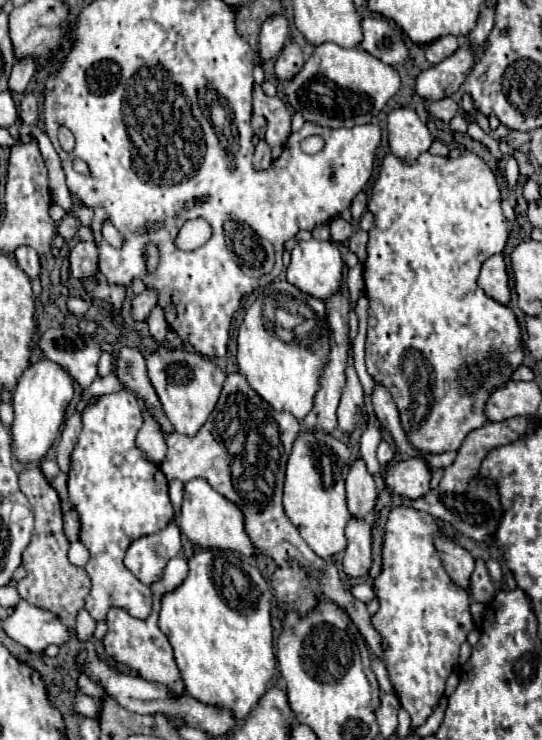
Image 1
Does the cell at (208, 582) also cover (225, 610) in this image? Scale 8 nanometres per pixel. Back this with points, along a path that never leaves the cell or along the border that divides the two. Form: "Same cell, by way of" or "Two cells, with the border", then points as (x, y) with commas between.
Same cell, by way of (210, 599)

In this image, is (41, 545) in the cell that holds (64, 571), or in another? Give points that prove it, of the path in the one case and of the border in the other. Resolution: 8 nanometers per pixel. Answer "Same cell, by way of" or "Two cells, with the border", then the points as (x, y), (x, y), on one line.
Same cell, by way of (45, 564)

